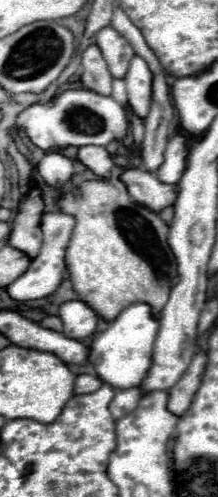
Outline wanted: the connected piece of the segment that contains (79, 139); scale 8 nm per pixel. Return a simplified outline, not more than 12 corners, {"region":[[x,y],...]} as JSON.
{"region":[[66,90],[34,104],[18,126],[44,152],[124,140],[110,96]]}

